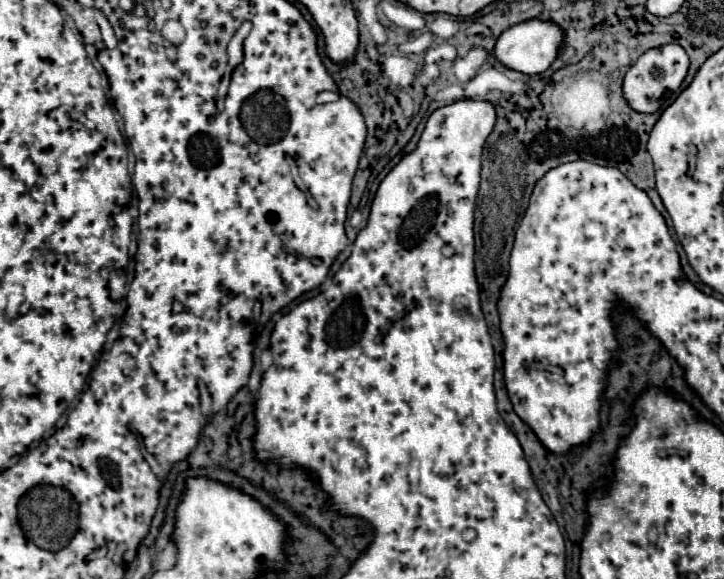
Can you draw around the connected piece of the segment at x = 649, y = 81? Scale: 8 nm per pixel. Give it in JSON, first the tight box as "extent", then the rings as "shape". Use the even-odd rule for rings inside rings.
{"extent":[623,43,689,113],"shape":[[[669,43],[669,45],[661,45],[645,51],[625,75],[623,93],[627,103],[639,113],[657,111],[665,103],[665,97],[681,87],[681,81],[687,75],[687,69],[689,69],[689,57],[681,45]]]}

